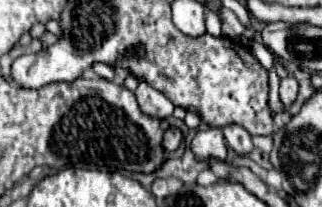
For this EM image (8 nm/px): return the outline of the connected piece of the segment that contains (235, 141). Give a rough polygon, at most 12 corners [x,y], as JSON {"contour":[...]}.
{"contour":[[240,125],[222,129],[228,147],[238,155],[254,149],[252,137]]}

